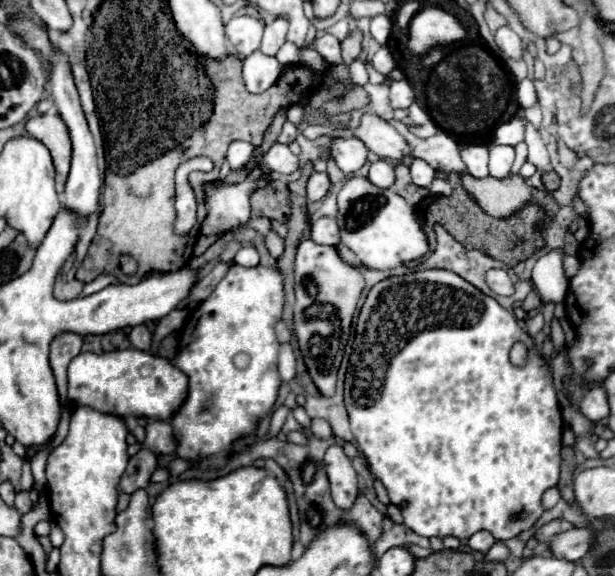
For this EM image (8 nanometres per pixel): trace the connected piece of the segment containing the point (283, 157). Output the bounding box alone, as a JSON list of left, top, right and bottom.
[261,142,299,174]

